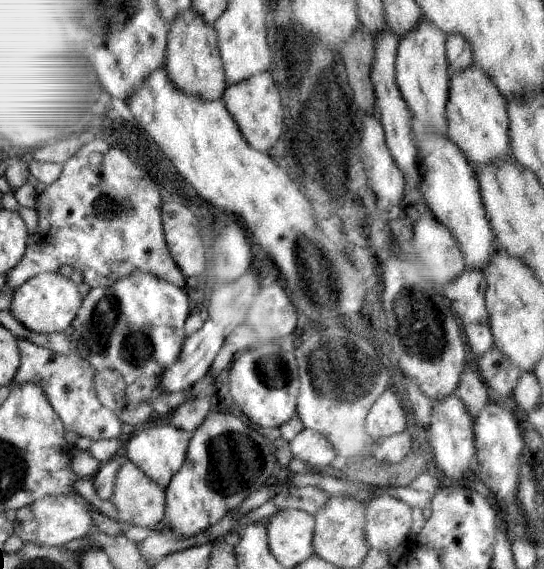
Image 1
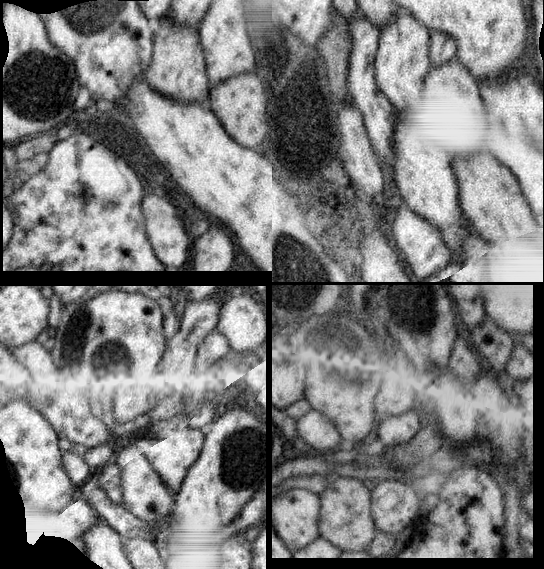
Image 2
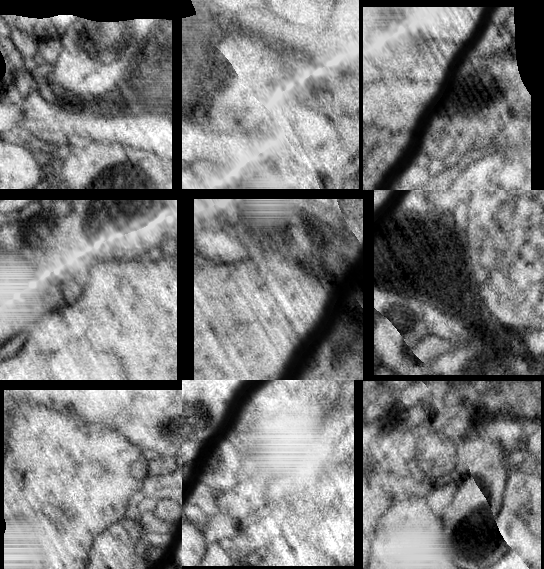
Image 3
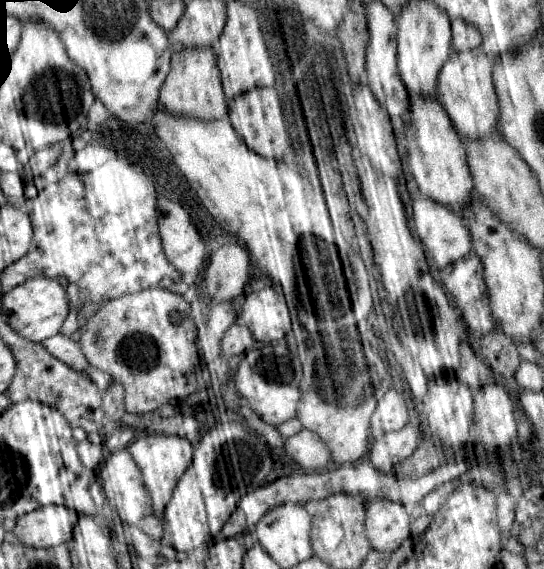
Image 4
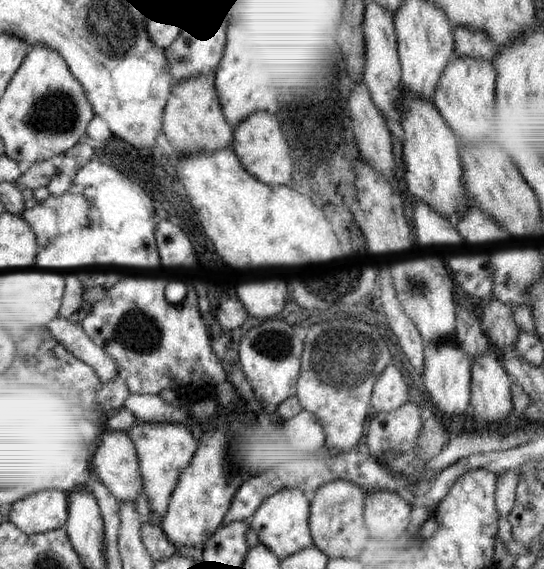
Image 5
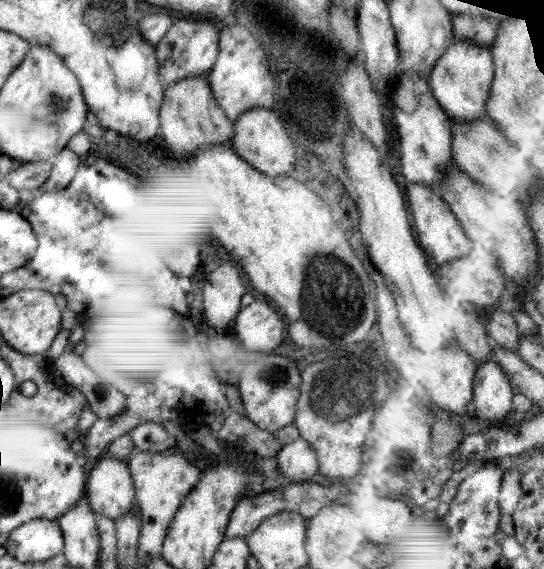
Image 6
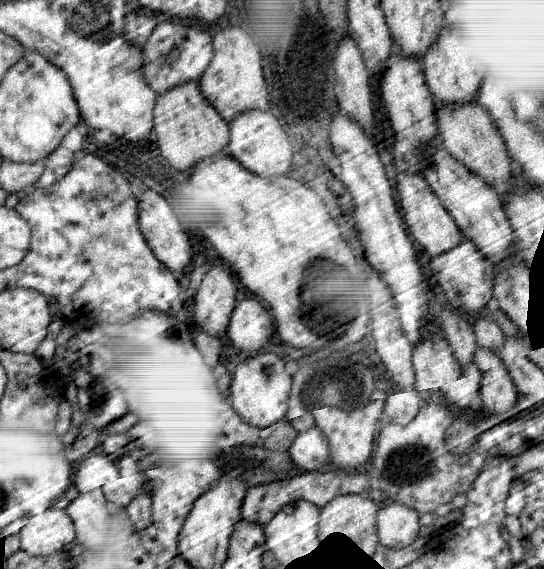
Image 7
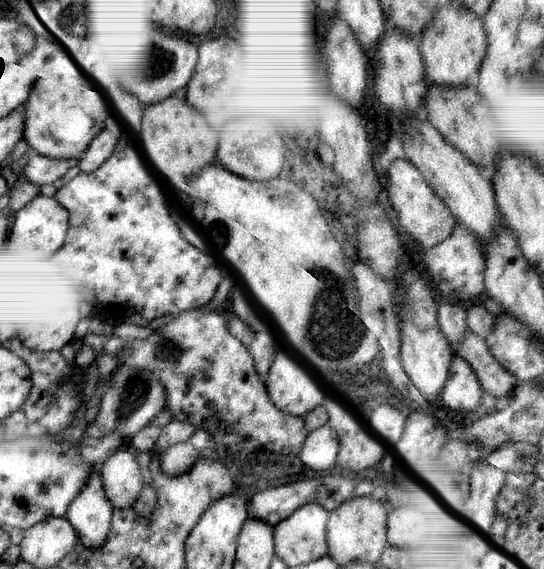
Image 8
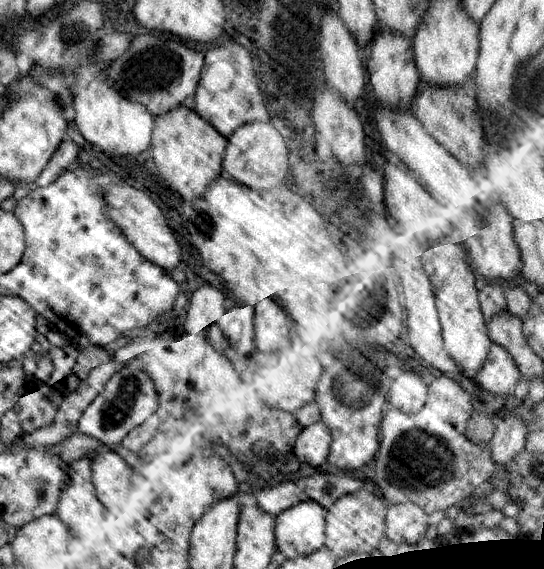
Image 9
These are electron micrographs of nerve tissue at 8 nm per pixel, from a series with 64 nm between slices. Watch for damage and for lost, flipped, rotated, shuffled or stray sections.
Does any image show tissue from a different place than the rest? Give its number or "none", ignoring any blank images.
3

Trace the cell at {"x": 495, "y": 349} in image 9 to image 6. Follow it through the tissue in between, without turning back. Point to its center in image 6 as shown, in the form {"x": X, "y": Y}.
{"x": 491, "y": 402}

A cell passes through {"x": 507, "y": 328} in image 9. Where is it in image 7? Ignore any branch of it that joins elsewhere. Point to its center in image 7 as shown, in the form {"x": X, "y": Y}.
{"x": 529, "y": 380}

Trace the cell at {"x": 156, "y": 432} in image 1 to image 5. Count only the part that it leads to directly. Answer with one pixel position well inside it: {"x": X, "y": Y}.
{"x": 162, "y": 450}

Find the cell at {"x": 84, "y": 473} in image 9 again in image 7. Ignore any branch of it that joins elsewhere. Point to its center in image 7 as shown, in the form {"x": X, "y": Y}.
{"x": 88, "y": 512}

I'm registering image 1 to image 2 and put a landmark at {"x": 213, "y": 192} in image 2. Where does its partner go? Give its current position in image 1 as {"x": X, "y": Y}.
{"x": 229, "y": 200}

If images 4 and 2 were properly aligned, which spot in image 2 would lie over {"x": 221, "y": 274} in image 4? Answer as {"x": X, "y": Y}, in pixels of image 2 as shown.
{"x": 205, "y": 266}

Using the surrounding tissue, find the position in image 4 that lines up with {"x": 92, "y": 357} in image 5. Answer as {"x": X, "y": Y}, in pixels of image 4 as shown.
{"x": 93, "y": 377}

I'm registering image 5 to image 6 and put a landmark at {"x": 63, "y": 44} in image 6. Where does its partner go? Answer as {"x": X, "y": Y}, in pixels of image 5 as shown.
{"x": 67, "y": 50}

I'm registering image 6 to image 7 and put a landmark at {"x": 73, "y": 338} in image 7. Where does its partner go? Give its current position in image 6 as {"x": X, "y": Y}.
{"x": 81, "y": 342}

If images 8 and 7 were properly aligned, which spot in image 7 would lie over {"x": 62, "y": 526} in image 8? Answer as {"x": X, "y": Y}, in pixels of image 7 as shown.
{"x": 58, "y": 519}

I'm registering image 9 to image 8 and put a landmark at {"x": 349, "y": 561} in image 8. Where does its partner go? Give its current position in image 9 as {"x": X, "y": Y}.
{"x": 349, "y": 553}

